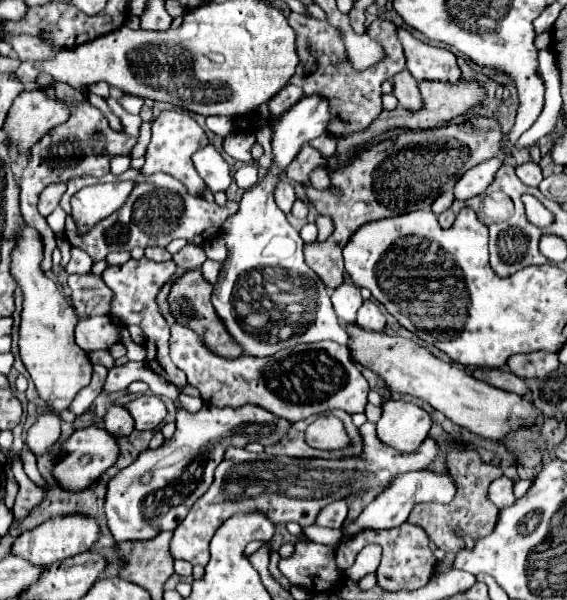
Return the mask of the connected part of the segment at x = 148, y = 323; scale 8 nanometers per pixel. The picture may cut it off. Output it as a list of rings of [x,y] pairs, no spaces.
[[[142,258],[142,260],[128,260],[126,264],[122,266],[112,266],[112,268],[106,268],[102,278],[104,282],[108,284],[108,288],[114,292],[112,296],[112,316],[122,320],[122,322],[132,322],[132,324],[138,324],[146,336],[146,344],[144,348],[146,350],[152,350],[154,352],[154,358],[150,360],[152,368],[154,366],[162,366],[164,368],[164,378],[176,386],[184,386],[186,384],[186,376],[180,368],[176,368],[176,364],[172,364],[170,360],[170,328],[166,324],[166,320],[162,318],[158,306],[156,306],[156,294],[160,290],[160,286],[164,282],[168,282],[172,278],[176,270],[176,264],[170,260],[170,262],[152,262],[148,258]]]

